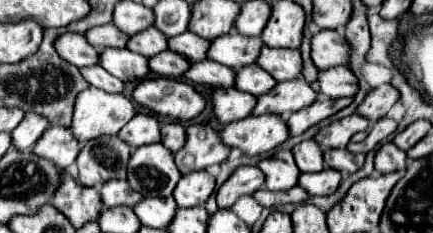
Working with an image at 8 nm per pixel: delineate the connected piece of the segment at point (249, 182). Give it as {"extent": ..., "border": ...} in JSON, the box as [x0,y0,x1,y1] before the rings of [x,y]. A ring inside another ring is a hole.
{"extent":[217,167,265,209],"border":[[[239,167],[217,191],[219,209],[231,209],[243,195],[253,195],[265,183],[265,175],[259,167]]]}

